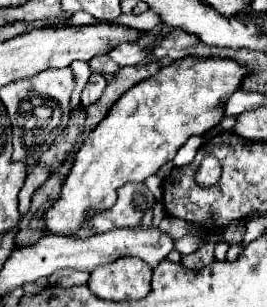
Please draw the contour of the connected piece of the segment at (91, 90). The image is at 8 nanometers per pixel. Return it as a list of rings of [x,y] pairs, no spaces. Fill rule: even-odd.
[[[91,74],[91,78],[89,78],[87,86],[83,88],[83,94],[81,94],[81,104],[83,104],[83,106],[89,106],[89,104],[97,102],[105,86],[107,86],[107,80],[103,78],[103,74]]]

